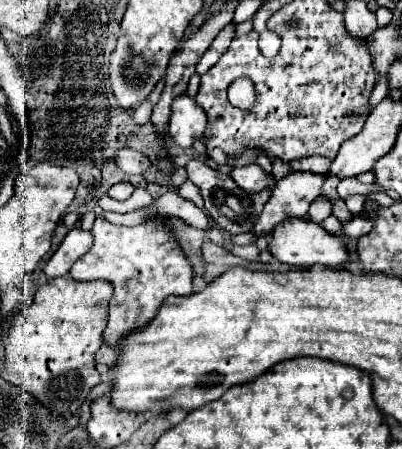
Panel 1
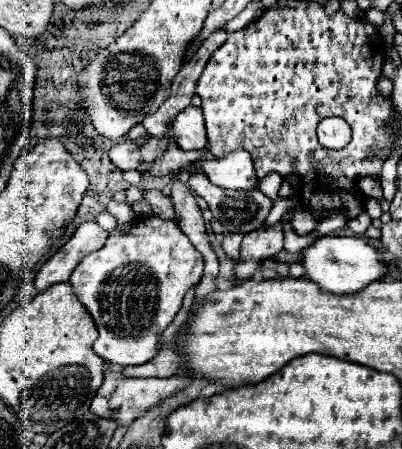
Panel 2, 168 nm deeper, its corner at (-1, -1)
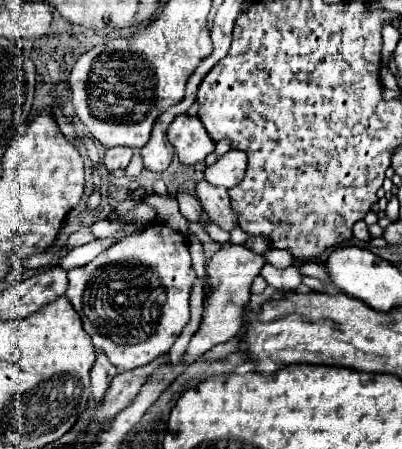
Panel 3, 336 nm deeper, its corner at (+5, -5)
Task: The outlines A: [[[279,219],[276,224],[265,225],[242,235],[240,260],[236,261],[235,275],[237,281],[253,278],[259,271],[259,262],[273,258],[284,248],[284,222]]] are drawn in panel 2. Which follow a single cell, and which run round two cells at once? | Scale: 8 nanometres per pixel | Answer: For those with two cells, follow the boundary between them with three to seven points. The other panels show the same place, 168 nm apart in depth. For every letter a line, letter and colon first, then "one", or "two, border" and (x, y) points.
A: one

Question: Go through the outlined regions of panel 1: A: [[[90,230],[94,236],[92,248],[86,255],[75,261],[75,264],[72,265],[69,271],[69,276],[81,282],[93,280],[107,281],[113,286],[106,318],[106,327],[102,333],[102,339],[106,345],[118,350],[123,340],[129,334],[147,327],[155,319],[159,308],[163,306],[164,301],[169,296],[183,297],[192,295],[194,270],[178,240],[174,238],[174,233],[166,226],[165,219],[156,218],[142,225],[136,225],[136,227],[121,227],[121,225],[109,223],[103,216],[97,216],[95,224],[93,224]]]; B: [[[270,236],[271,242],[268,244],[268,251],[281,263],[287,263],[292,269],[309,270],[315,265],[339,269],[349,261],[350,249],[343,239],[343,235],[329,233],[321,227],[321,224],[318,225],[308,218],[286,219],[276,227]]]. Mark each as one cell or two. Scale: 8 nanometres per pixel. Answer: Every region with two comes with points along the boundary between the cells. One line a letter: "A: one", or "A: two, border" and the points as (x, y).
A: one
B: one

